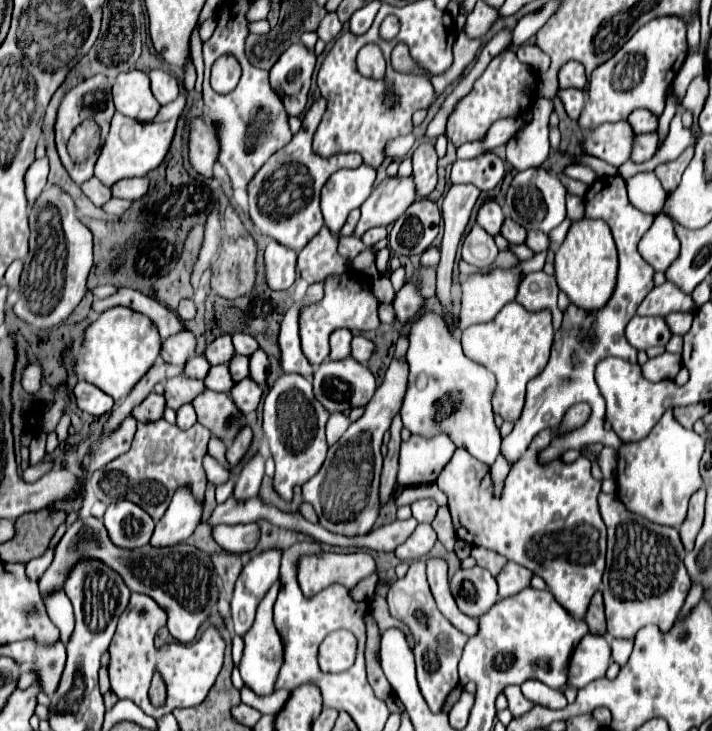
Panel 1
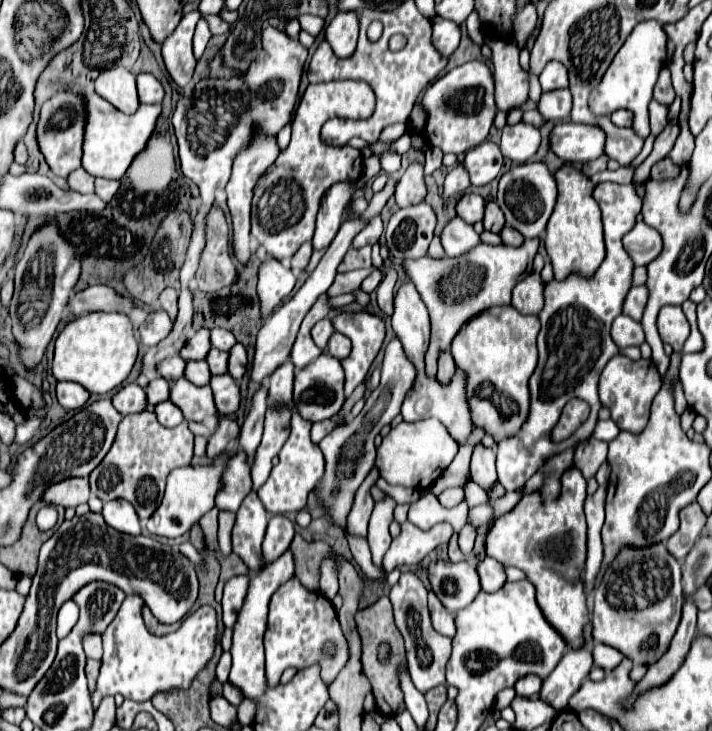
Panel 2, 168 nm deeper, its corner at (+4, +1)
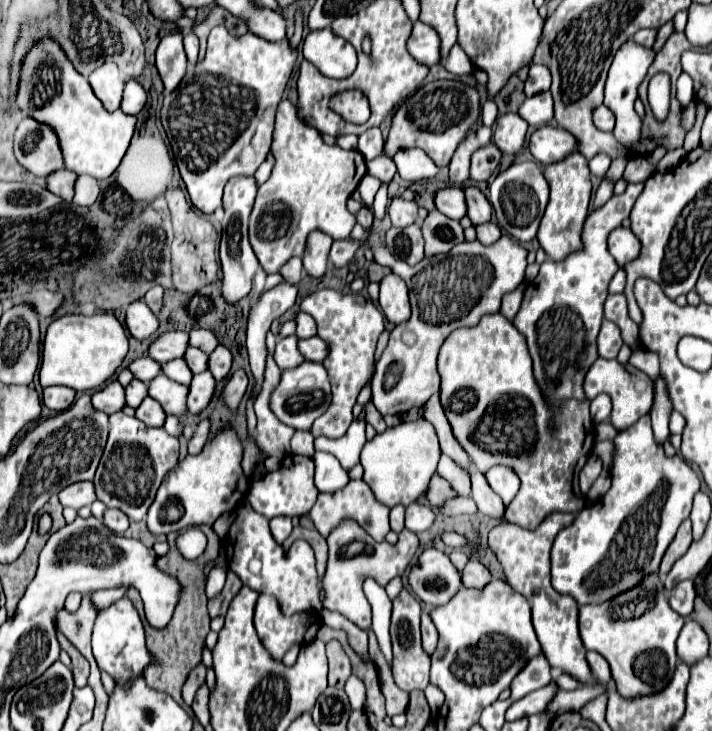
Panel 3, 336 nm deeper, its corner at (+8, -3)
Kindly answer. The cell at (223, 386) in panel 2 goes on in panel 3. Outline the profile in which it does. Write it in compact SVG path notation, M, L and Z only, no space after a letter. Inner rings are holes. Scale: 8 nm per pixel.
M204 371L194 375L190 383L190 393L188 393L188 411L192 415L200 415L214 399L214 391L216 391L216 381L212 373Z

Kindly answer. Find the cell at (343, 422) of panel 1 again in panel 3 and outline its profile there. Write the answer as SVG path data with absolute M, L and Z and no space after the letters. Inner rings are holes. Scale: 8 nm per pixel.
M296 431L292 437L292 453L312 457L314 455L314 435L310 431Z

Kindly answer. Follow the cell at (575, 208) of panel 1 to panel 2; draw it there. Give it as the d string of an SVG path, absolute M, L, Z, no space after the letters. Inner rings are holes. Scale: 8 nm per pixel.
M518 121L516 125L506 125L502 129L502 143L500 149L504 157L516 161L516 163L526 163L540 145L540 131L524 121Z

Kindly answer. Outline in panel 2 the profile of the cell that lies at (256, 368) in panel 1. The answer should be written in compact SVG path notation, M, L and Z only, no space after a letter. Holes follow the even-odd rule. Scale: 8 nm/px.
M236 343L236 345L230 349L230 353L228 353L228 373L230 373L236 381L240 381L240 379L244 377L244 373L246 373L246 363L248 363L248 359L246 359L246 349L244 349L244 345Z

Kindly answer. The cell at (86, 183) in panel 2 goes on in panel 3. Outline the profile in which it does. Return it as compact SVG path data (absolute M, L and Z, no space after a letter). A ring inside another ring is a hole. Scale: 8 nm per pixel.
M68 169L56 171L48 177L48 189L66 201L72 201L72 185L76 185L76 177L78 175Z

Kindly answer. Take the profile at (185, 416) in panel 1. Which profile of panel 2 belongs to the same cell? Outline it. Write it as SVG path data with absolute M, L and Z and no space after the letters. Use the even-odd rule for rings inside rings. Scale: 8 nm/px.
M162 401L160 405L154 407L156 419L164 425L164 427L176 427L184 421L180 409L176 409L176 405L172 405L172 401Z

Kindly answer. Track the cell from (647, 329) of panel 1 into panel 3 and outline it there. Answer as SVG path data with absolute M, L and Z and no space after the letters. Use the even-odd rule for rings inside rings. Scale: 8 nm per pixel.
M604 321L600 335L598 335L598 351L600 357L604 359L616 359L620 347L622 347L622 337L620 337L620 327L612 321Z

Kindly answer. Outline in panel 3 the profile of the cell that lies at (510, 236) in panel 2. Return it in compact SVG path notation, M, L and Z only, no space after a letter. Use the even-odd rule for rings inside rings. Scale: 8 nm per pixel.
M492 221L486 223L486 225L478 225L476 231L478 231L478 241L484 243L484 245L492 245L502 237L500 227L496 223L492 223Z

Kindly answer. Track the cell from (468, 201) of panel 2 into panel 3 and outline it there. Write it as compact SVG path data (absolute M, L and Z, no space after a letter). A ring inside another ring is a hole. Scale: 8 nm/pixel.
M460 187L440 189L434 197L434 203L440 213L444 213L446 217L456 219L456 221L466 217L466 213L468 213L468 209L464 205L464 191Z

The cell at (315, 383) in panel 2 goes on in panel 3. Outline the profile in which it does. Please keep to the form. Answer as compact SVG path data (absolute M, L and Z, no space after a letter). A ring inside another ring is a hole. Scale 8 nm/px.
M304 361L300 367L294 367L282 373L280 385L272 393L270 407L276 413L276 417L280 417L282 423L300 431L310 431L314 419L318 419L328 409L330 401L332 401L332 389L330 389L330 381L324 365L314 361Z

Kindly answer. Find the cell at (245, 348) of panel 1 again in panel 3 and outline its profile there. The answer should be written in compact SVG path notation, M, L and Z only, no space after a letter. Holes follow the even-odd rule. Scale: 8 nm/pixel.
M194 329L190 331L190 345L202 349L204 353L212 353L212 349L216 349L220 343L216 339L216 335L208 329Z

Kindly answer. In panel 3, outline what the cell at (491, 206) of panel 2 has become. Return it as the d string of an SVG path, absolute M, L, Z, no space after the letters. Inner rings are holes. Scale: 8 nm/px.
M468 187L464 189L466 193L466 205L468 205L468 217L472 219L474 225L482 225L488 223L492 217L492 207L488 203L488 199L482 195L480 189L476 187Z

